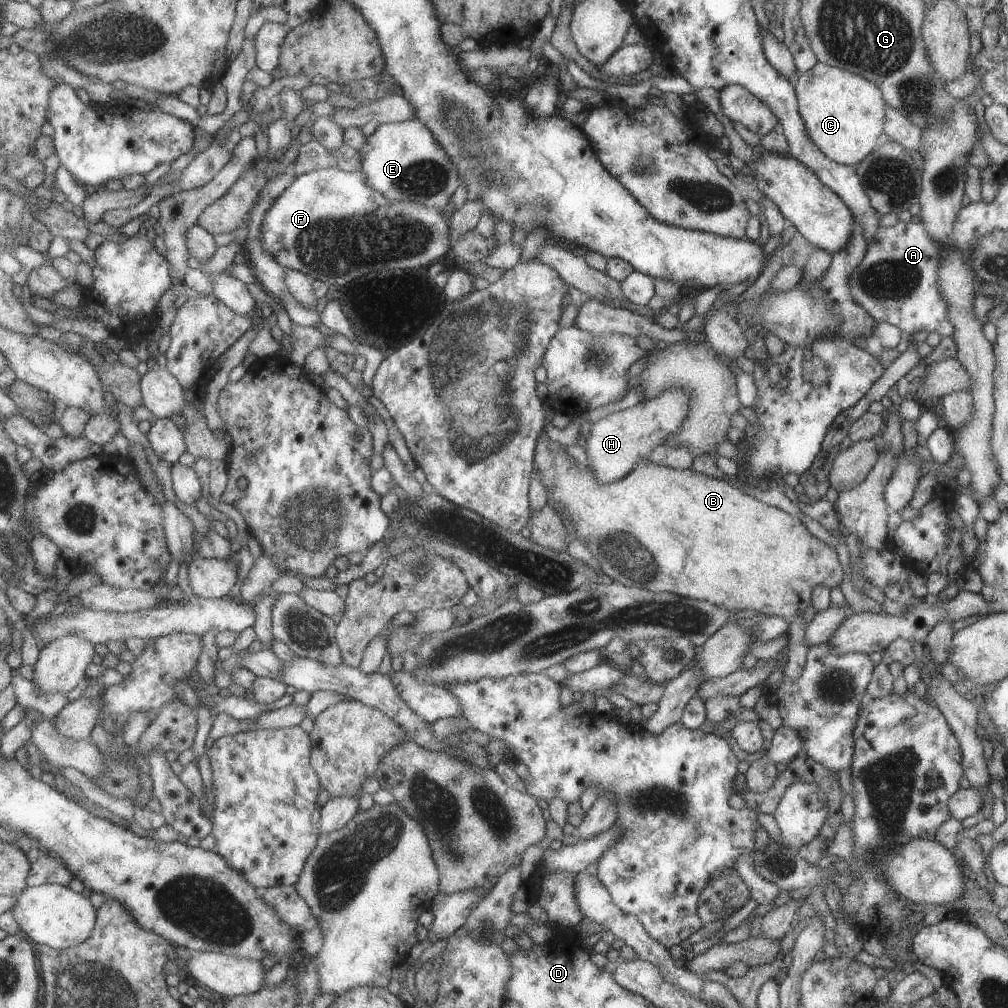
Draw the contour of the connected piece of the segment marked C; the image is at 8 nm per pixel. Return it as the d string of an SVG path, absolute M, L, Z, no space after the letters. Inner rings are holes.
M816 62L809 70L799 74L793 87L806 133L814 146L827 158L842 165L855 166L883 138L882 124L886 104L882 99L881 91L865 77L854 75L845 69Z

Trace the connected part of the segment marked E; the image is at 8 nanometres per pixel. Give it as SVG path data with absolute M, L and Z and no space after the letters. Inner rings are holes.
M415 118L378 125L356 151L365 184L390 200L390 204L407 200L440 210L460 185L452 160L449 160L429 129Z

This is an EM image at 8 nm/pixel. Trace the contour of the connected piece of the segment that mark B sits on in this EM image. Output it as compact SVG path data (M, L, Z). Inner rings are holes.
M540 434L537 437L533 453L534 472L538 474L538 479L544 486L548 506L560 513L565 521L568 521L572 527L572 533L585 548L589 549L590 555L597 561L600 570L605 573L613 582L625 585L626 587L639 586L653 592L665 591L689 597L690 599L699 599L717 605L719 608L728 610L732 616L737 610L755 610L759 616L771 615L783 617L787 622L792 621L794 616L803 614L805 607L810 604L811 591L818 584L825 585L829 590L839 586L843 578L843 570L837 561L835 548L830 548L821 540L813 537L805 528L805 525L797 520L790 513L782 511L779 507L765 504L763 501L747 495L737 487L730 486L723 479L707 477L703 473L698 473L689 468L674 469L655 463L649 463L645 460L640 461L625 476L619 480L610 483L598 483L596 476L589 470L581 472L579 463L580 457L576 452L568 450L567 447L551 441L547 435Z

